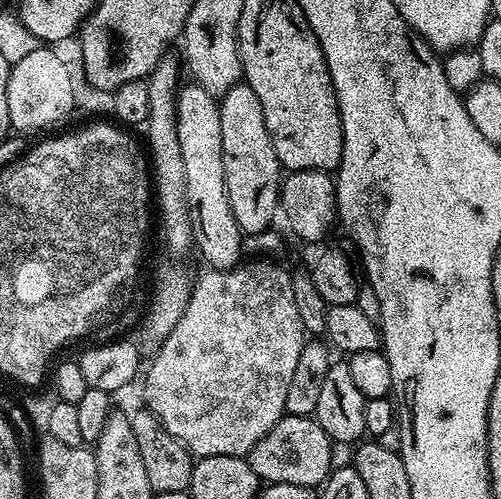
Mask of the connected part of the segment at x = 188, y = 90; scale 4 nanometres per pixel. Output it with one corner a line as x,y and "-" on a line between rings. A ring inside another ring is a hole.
196,82
182,87
177,93
177,122
179,147
187,169
187,202
195,225
195,248
201,251
210,269
222,272
242,263
243,233
235,214
231,212
231,198
227,196
227,178
223,174
223,122
218,97
212,96

